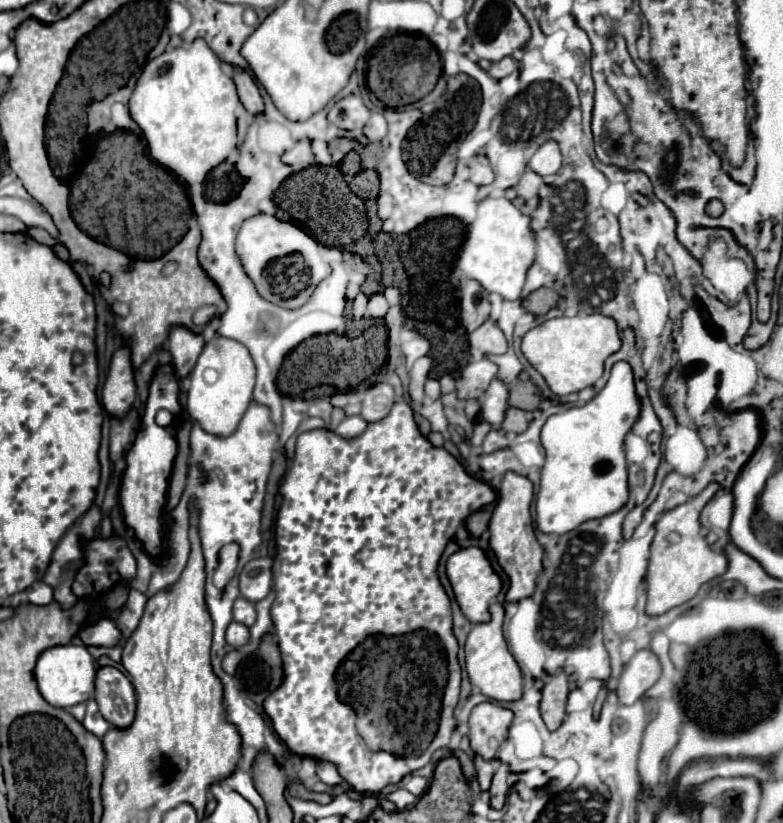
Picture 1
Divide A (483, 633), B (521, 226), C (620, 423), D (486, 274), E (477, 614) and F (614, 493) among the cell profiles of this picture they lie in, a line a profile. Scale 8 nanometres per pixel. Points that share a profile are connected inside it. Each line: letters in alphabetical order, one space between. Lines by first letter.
A
B D
C F
E

